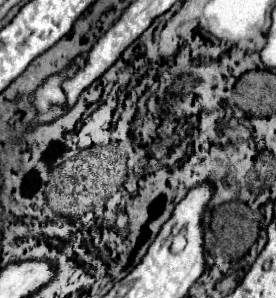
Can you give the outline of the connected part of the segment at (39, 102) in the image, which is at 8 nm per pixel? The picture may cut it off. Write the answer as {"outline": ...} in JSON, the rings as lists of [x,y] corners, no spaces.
{"outline":[[[84,54],[78,56],[70,68],[66,68],[66,70],[60,72],[60,74],[56,74],[52,80],[46,80],[46,82],[36,90],[36,94],[34,94],[34,98],[32,98],[36,112],[48,112],[48,108],[50,108],[52,104],[64,104],[66,96],[64,96],[64,90],[62,90],[60,84],[62,84],[64,78],[70,76],[70,72],[76,72],[76,68],[78,68],[80,64],[84,64]]]}

